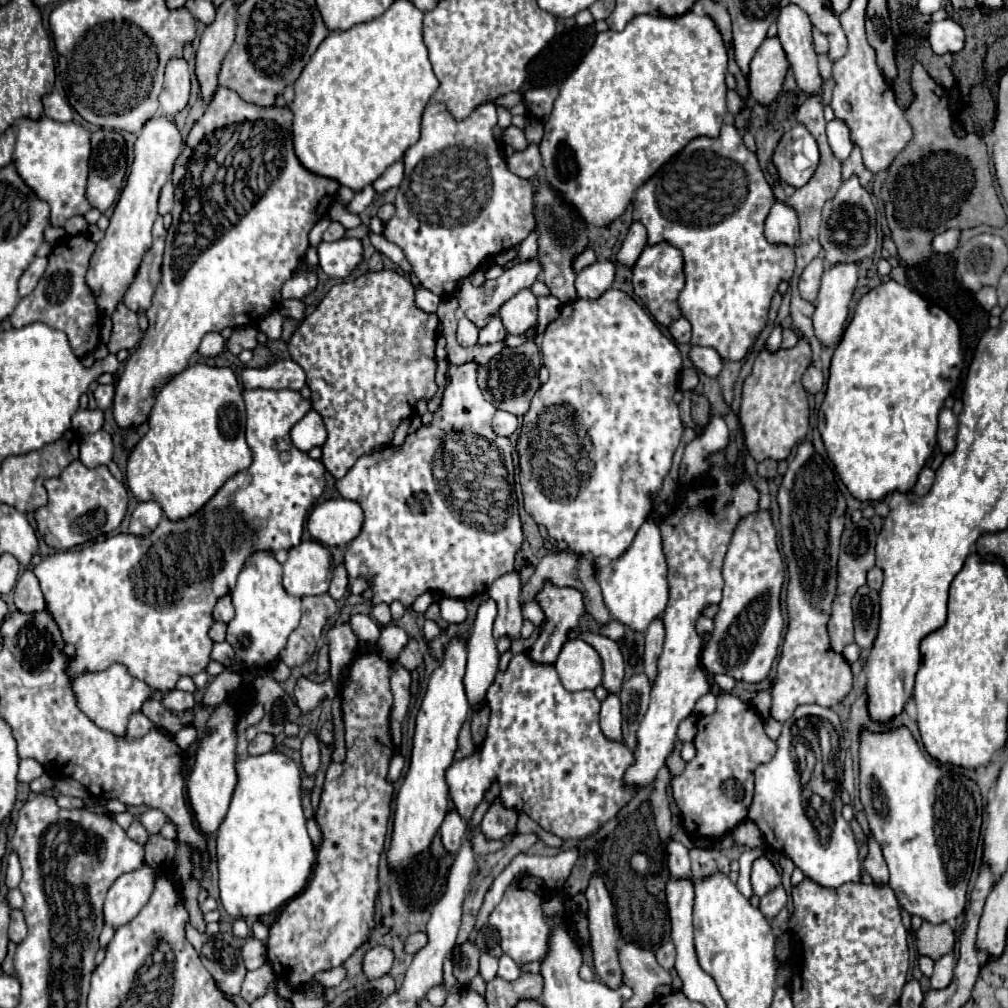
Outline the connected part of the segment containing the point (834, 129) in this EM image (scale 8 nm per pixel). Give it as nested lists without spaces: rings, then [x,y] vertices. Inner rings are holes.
[[[833,119],[831,123],[827,123],[827,139],[839,161],[845,161],[851,155],[853,143],[849,139],[849,127],[843,121]]]

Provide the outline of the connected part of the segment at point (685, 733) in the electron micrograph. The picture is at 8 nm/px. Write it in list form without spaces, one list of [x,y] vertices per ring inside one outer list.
[[[689,715],[687,719],[683,719],[683,721],[681,721],[677,735],[679,735],[679,739],[681,739],[682,742],[691,742],[691,739],[694,739],[697,732],[697,720],[698,717],[696,715]]]

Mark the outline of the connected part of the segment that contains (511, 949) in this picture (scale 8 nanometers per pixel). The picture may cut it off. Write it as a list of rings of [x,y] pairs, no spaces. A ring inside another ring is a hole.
[[[511,883],[507,891],[503,893],[501,903],[489,915],[489,923],[497,927],[501,933],[501,949],[509,957],[513,957],[519,965],[529,963],[529,961],[541,961],[547,953],[547,941],[549,941],[549,931],[551,931],[553,921],[543,917],[543,911],[541,911],[543,895],[545,893],[517,889],[515,883]]]

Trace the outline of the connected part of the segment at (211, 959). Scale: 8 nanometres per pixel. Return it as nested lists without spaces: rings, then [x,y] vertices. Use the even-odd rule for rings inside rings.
[[[185,925],[189,943],[201,955],[207,971],[213,975],[219,989],[227,995],[239,995],[241,983],[245,979],[245,965],[241,957],[241,941],[233,933],[205,935],[193,925]]]

